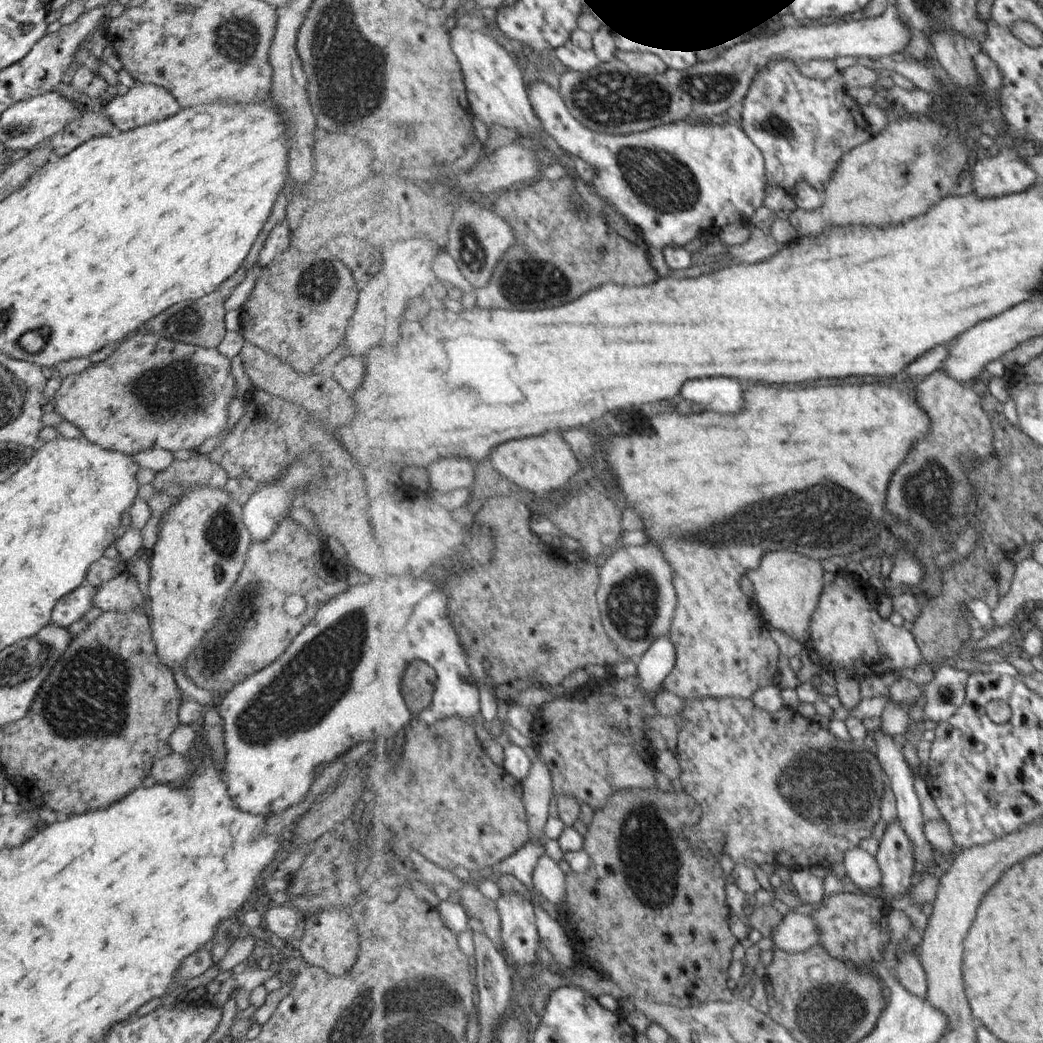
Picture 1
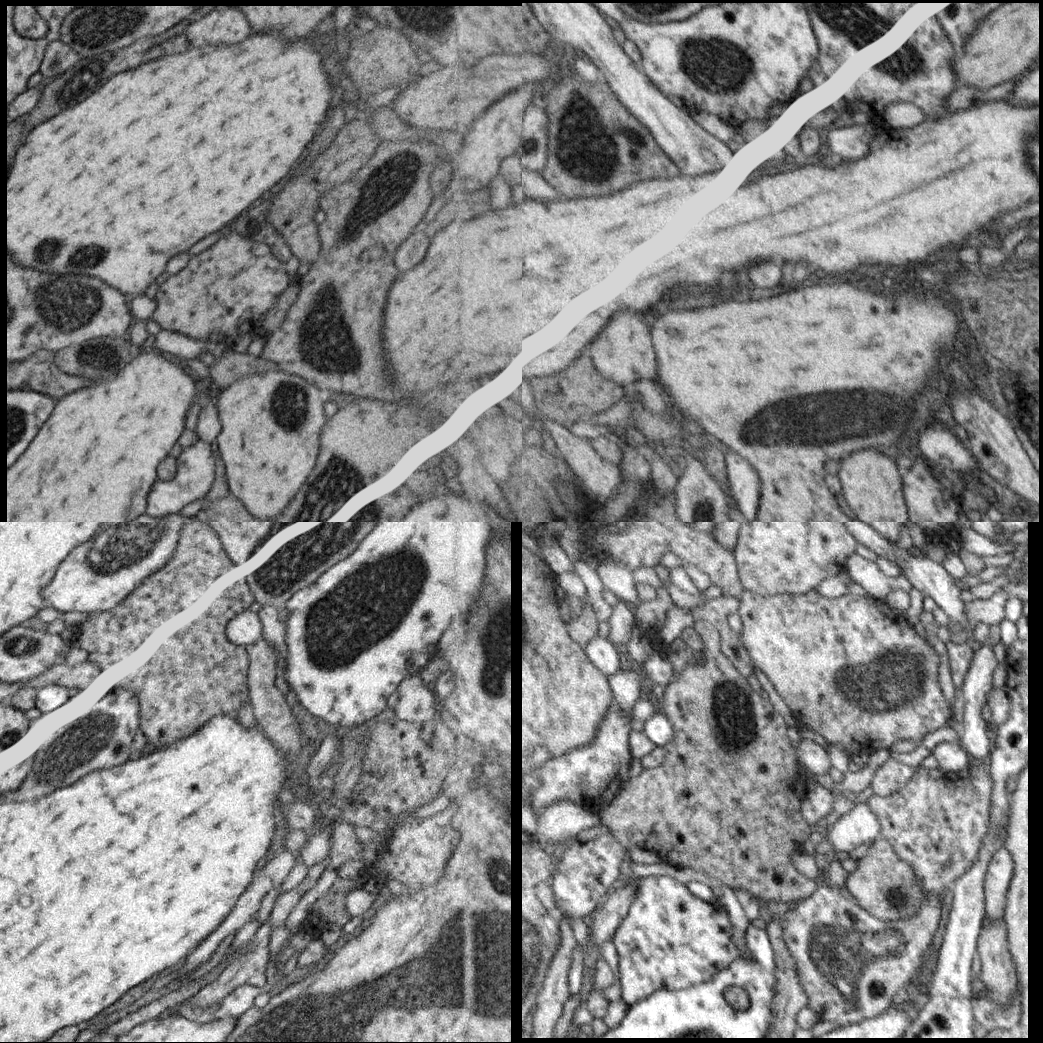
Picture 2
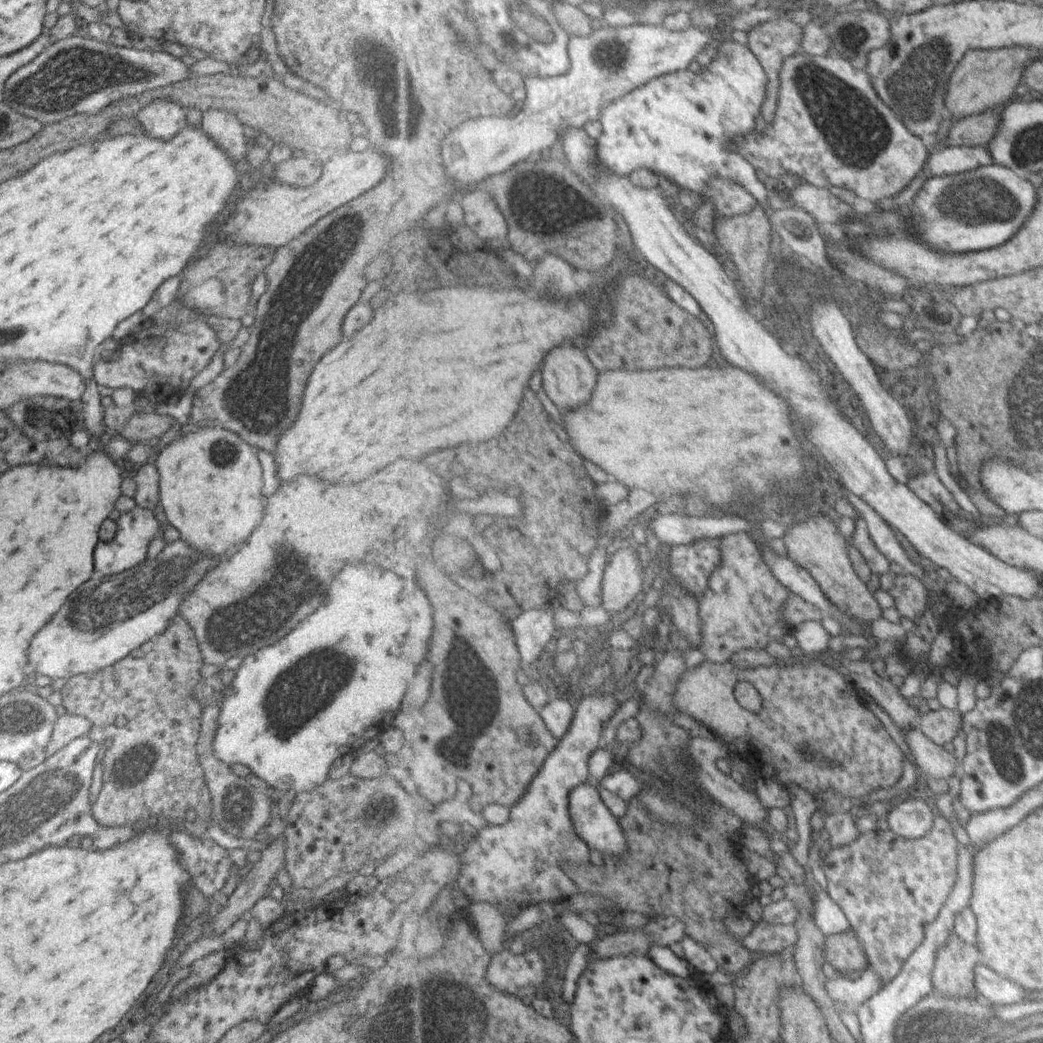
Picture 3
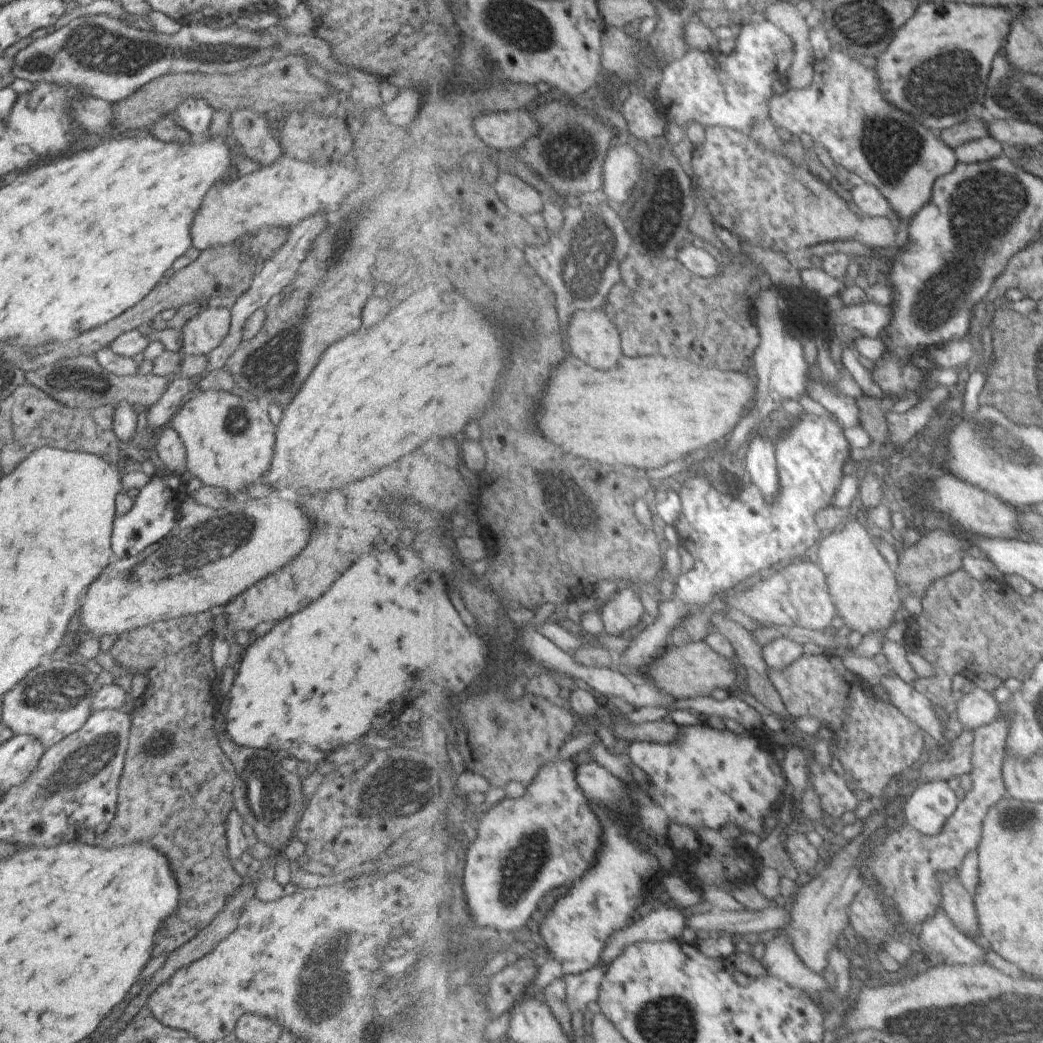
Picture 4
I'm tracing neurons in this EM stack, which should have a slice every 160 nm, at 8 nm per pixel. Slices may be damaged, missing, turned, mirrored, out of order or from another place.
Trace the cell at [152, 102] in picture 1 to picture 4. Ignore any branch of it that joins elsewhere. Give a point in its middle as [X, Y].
[194, 115]

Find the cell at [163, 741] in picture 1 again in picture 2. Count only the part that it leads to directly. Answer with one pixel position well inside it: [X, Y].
[174, 650]

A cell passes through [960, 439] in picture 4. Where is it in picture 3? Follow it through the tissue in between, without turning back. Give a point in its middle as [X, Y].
[1017, 490]

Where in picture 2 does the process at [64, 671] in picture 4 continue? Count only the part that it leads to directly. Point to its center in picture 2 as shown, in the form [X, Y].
[24, 653]

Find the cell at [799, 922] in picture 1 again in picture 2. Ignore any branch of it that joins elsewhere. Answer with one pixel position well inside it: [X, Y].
[862, 825]

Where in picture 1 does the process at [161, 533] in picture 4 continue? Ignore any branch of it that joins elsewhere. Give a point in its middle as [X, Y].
[71, 609]

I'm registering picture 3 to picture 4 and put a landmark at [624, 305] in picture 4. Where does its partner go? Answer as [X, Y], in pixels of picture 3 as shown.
[595, 322]

